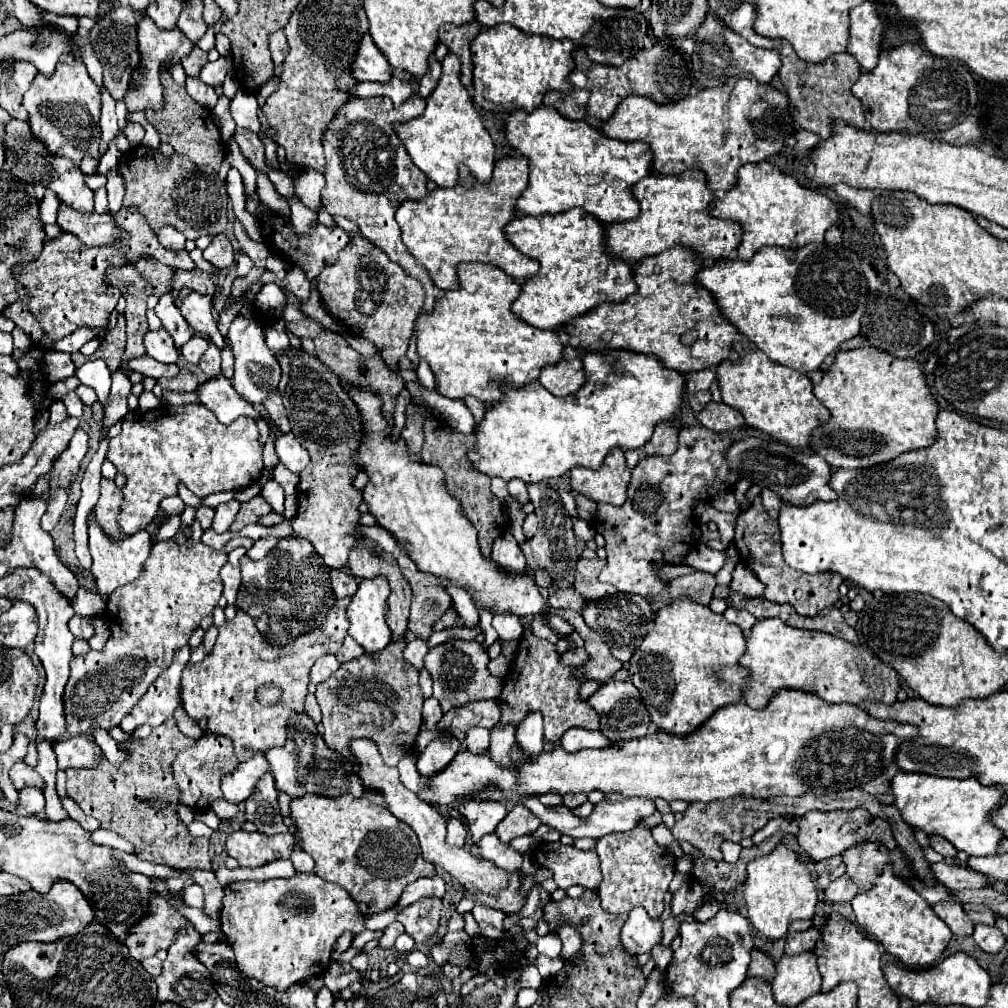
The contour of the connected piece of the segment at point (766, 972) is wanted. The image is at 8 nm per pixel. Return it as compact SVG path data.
M755 948L751 952L751 964L749 964L747 976L761 976L767 982L771 982L775 978L775 962L767 954L763 954Z

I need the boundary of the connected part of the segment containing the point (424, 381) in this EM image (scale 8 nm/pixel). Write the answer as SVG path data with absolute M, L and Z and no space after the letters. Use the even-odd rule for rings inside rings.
M423 359L420 360L416 373L422 385L424 385L428 389L435 388L435 377L433 373L431 372L429 365L427 364L425 360Z

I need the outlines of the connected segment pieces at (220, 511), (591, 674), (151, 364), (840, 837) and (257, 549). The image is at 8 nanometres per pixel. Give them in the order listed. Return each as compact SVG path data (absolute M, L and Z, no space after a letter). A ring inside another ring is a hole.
M237 500L219 504L219 506L215 508L215 518L213 518L213 526L211 526L211 528L213 528L217 534L227 532L229 526L231 526L231 522L235 520L235 516L237 516L237 512L239 512L239 506L241 506L241 504L239 504Z
M549 610L551 614L559 614L563 620L567 620L569 624L575 626L575 630L581 634L581 638L585 640L585 650L589 652L589 662L579 668L579 672L587 674L587 680L605 680L609 682L611 676L621 670L621 662L613 658L609 646L599 638L599 634L595 630L591 630L585 622L581 614L575 614L573 610Z
M143 354L139 358L129 360L129 370L131 372L139 372L143 376L151 376L151 378L163 378L163 376L175 376L175 372L179 372L179 368L175 364L159 364L155 358Z
M855 808L855 810L835 810L835 812L811 810L803 818L799 818L799 834L797 834L797 838L799 838L801 850L813 862L819 862L819 860L831 858L831 856L839 856L847 848L851 848L855 844L863 844L867 840L878 840L879 842L883 842L887 848L895 848L897 846L893 834L891 834L889 824L885 820L881 820L881 818L871 816L863 808Z
M267 536L267 538L261 538L261 540L257 540L255 544L253 544L253 548L249 548L247 550L247 556L249 558L253 558L253 560L261 560L263 556L267 556L267 552L271 550L271 548L275 548L277 546L277 542L279 542L281 538L277 538L277 536Z

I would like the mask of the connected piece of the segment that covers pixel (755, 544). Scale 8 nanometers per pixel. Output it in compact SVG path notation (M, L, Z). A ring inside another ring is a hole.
M759 496L751 502L747 510L743 510L737 516L735 524L735 538L733 538L741 562L751 568L757 578L765 584L763 596L777 604L791 604L797 614L801 616L815 616L819 610L833 606L839 600L839 584L843 578L837 572L823 572L823 574L805 574L795 572L793 568L787 568L781 552L781 540L779 540L779 526L777 520L771 520L763 506L759 504Z

